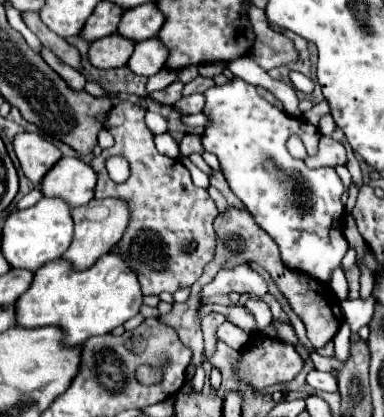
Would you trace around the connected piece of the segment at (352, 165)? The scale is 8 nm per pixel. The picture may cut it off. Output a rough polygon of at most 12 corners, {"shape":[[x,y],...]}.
{"shape":[[344,137],[341,140],[347,149],[347,168],[353,182],[363,185],[358,160]]}

